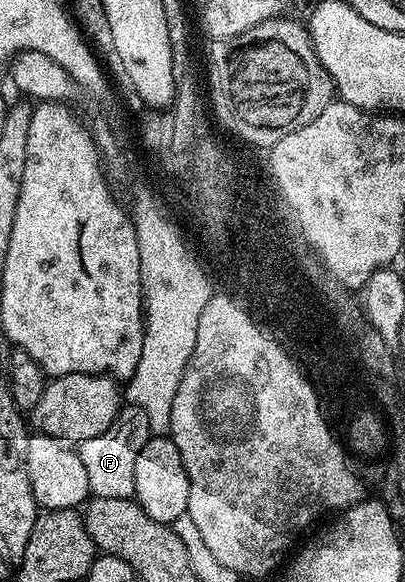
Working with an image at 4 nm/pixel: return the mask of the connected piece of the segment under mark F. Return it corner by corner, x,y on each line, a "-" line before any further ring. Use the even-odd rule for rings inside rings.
125,403
116,421
102,434
94,438
79,441
78,451
82,458
82,466
86,466
86,478
90,478
90,493
102,498
135,497
134,490
134,462
138,462
138,450
146,446
152,436
150,422
146,422
146,413
138,410
138,406

